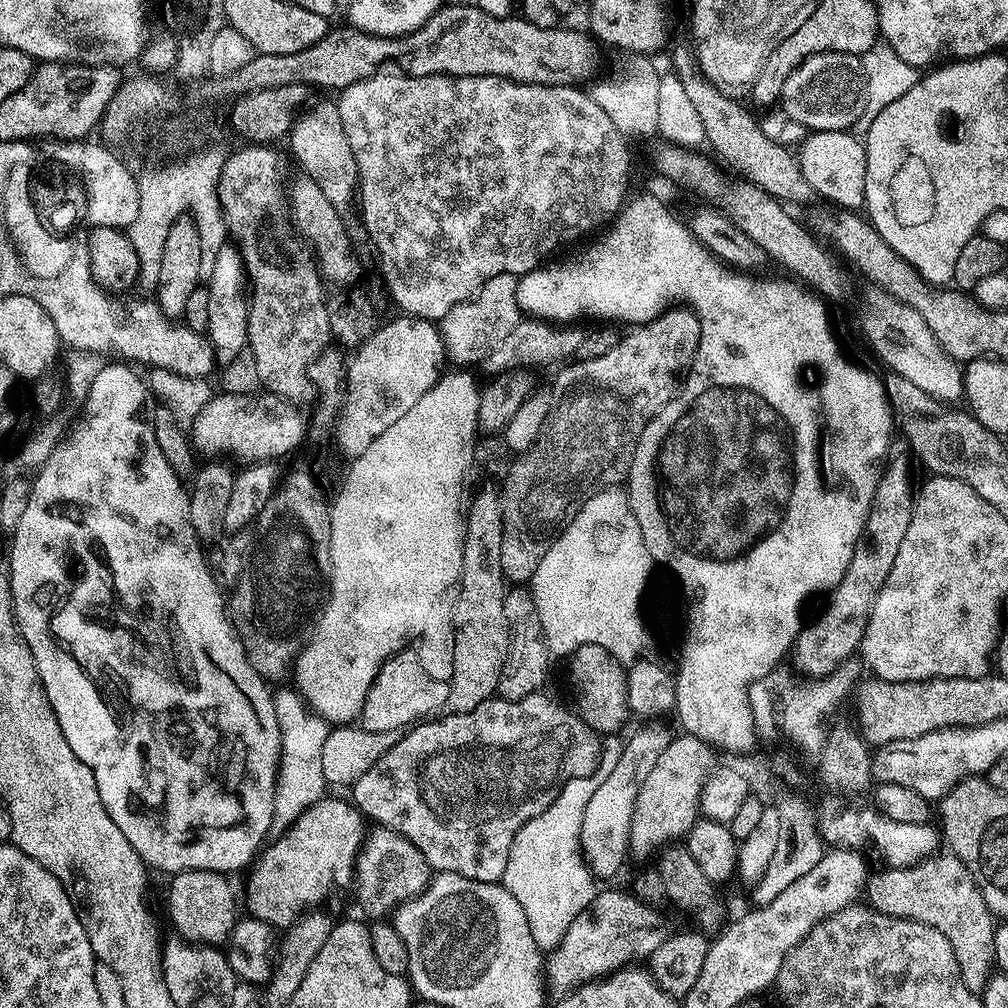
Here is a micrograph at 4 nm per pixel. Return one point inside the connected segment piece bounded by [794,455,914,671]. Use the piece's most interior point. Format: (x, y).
(836, 635)

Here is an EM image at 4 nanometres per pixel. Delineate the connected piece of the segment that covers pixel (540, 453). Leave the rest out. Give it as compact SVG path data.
M684 306L673 307L671 310L665 312L663 316L658 316L655 320L649 320L648 323L641 324L629 332L632 333L629 336L622 337L613 348L608 348L605 352L600 352L597 356L590 357L589 360L577 359L575 362L565 363L559 369L561 372L556 376L556 385L551 385L550 388L553 405L549 411L543 431L540 433L539 440L519 458L512 460L512 469L510 470L510 475L508 475L510 487L504 488L506 535L502 539L502 570L504 571L505 581L511 582L513 585L520 586L525 582L531 581L534 570L538 570L538 562L542 562L546 550L552 545L557 535L563 532L568 521L573 520L578 514L578 510L588 501L591 493L602 492L605 488L614 488L623 485L627 481L628 466L632 463L632 459L636 453L636 447L640 441L642 430L648 425L654 410L664 408L666 402L672 399L674 395L672 376L678 375L677 377L679 377L691 365L692 359L695 358L696 351L700 345L700 319L694 311Z

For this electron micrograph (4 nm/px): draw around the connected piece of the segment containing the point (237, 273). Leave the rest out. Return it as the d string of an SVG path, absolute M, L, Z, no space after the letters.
M220 246L215 249L216 257L212 260L212 277L206 280L206 287L210 294L210 322L207 337L216 349L216 359L221 365L229 364L240 352L245 351L248 342L248 302L250 299L250 281L248 273L244 271L244 259L239 251L232 246Z

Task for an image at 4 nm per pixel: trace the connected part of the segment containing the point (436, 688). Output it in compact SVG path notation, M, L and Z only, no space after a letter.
M400 650L380 668L367 692L366 702L360 715L361 727L368 732L395 733L412 723L431 715L448 701L449 683L438 680L425 666L418 655Z

